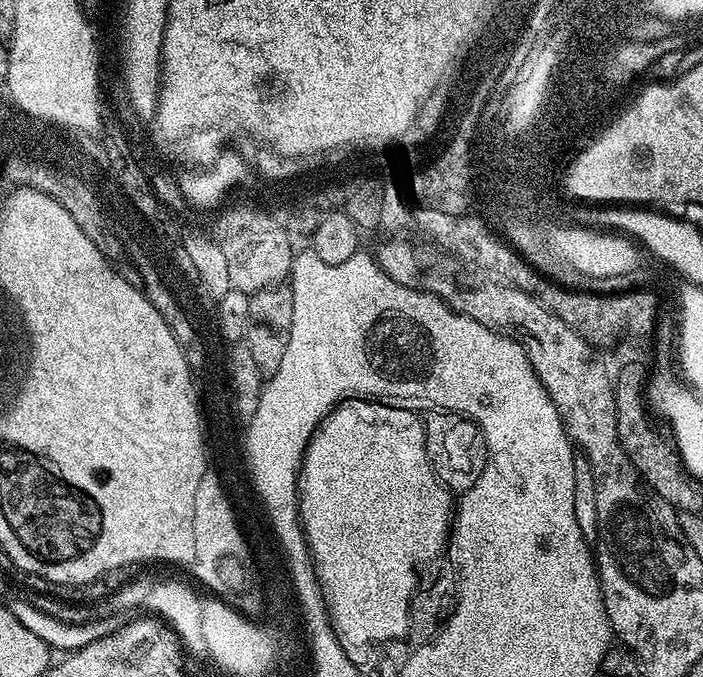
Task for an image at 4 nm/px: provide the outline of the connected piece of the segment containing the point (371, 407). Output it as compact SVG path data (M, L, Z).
M376 398L341 400L324 417L327 421L324 430L315 439L315 443L308 443L300 466L298 481L300 523L304 525L304 536L308 540L308 551L312 554L312 562L316 566L316 577L320 579L324 597L332 600L330 605L332 629L336 631L340 645L346 650L357 650L365 644L365 641L387 639L392 636L399 636L401 632L404 632L407 621L408 595L413 585L414 565L419 561L424 561L427 557L432 557L433 554L441 555L444 546L449 542L450 529L454 519L454 496L435 476L427 458L424 421L421 413L411 412L408 408L411 407L397 406L392 402L381 402Z

